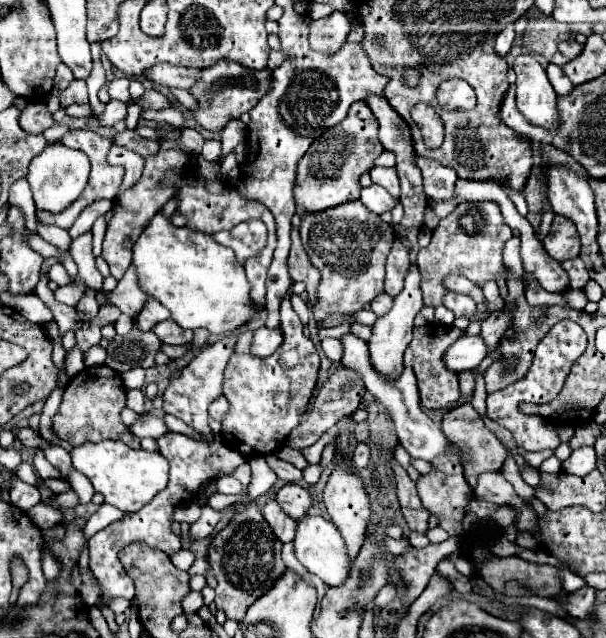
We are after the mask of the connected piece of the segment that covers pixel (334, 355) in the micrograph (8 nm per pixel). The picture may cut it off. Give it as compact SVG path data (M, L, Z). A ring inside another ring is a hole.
M325 338L321 341L321 347L326 357L331 361L340 361L343 353L343 344L339 338Z

